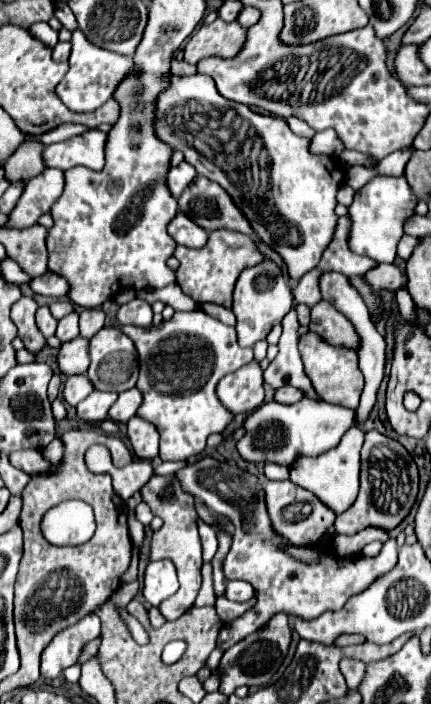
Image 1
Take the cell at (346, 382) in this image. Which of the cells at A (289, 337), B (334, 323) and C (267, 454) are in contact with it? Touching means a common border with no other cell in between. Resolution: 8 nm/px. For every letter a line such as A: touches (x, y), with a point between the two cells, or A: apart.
A: touches (305, 372)
B: touches (332, 343)
C: touches (337, 404)

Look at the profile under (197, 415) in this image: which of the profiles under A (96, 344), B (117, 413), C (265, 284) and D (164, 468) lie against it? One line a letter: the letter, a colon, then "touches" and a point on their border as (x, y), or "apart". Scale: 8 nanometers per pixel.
A: touches (135, 349)
B: touches (142, 398)
C: touches (237, 340)
D: touches (172, 460)

